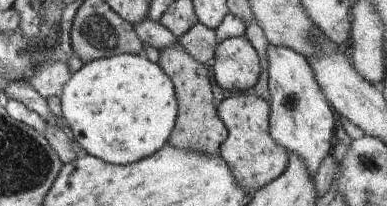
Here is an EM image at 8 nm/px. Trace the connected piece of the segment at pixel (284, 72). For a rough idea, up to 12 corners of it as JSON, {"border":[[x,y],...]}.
{"border":[[267,47],[270,135],[315,176],[335,111],[308,58]]}

